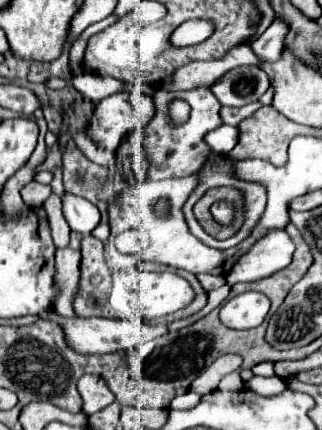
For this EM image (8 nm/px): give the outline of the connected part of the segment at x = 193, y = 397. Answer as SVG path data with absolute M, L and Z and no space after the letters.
M184 393L184 395L178 395L172 403L170 403L170 409L190 409L190 407L196 407L200 403L200 397L198 393Z

